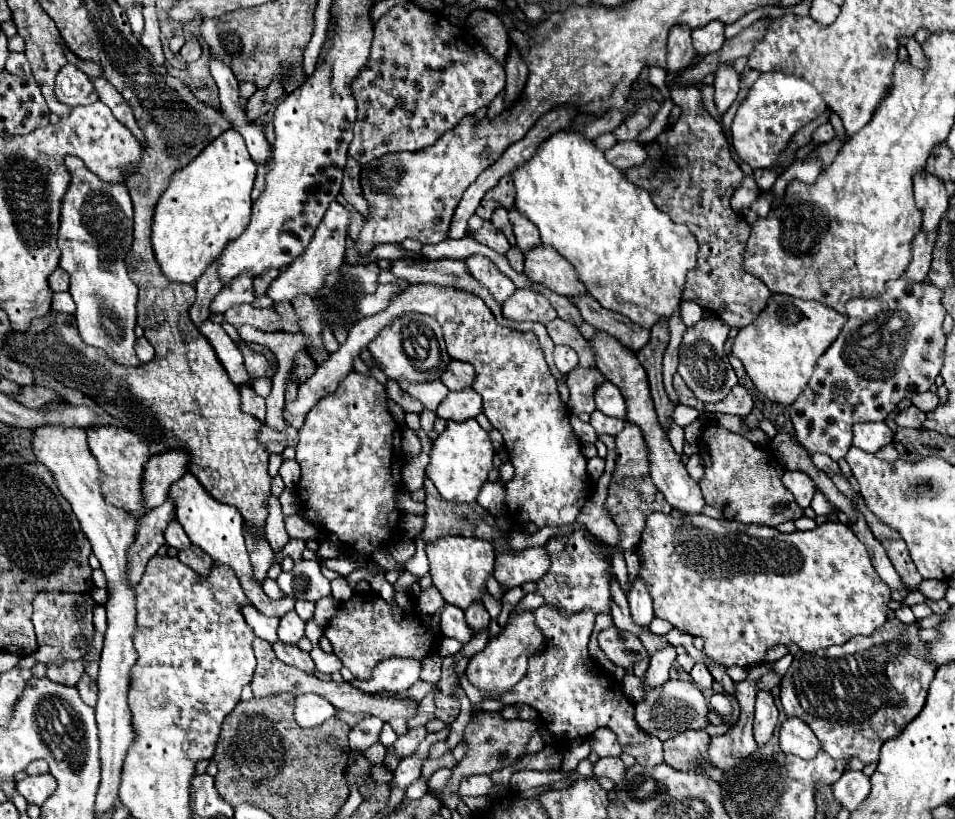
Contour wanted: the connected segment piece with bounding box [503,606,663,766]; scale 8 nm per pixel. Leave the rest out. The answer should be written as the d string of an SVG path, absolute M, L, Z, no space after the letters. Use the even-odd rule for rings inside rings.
M539 606L537 610L533 610L533 618L535 618L535 626L541 630L543 638L545 638L545 648L537 654L529 656L529 670L525 672L523 680L519 684L513 686L511 692L503 694L503 700L507 704L529 704L533 706L541 720L543 720L543 728L561 742L573 742L575 738L585 738L591 736L597 728L601 726L609 726L622 747L622 751L637 758L639 764L645 766L655 766L663 762L663 746L659 738L653 736L645 736L645 732L637 726L633 714L635 714L635 706L625 698L625 694L621 692L621 688L617 686L615 678L607 676L587 654L587 644L589 644L589 636L595 624L595 614L591 610L585 610L581 614L573 614L573 616L563 616L557 608L551 606Z

